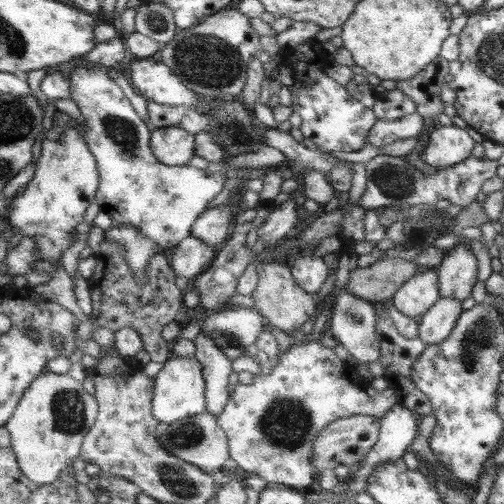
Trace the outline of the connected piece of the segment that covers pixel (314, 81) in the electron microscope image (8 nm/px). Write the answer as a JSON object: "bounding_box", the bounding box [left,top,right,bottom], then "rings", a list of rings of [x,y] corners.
{"bounding_box":[283,39,377,153],"rings":[[[308,39],[285,50],[283,56],[283,61],[287,61],[286,66],[294,74],[293,85],[287,87],[291,98],[289,108],[302,119],[301,136],[309,138],[318,150],[324,153],[360,150],[365,144],[366,134],[377,118],[371,109],[365,108],[349,96],[343,86],[331,80],[322,71],[322,68],[333,62],[333,59],[314,39]]]}

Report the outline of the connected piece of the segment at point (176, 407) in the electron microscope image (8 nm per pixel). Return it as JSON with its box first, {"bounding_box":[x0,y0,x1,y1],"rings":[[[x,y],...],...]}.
{"bounding_box":[153,356,207,426],"rings":[[[171,356],[154,379],[156,380],[156,390],[154,390],[153,397],[153,412],[162,426],[170,425],[188,416],[201,414],[207,410],[203,368],[195,356]]]}

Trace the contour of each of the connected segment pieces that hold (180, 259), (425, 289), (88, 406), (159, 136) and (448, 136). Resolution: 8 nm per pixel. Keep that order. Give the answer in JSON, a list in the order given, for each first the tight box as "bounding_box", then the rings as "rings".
[{"bounding_box":[172,236,212,282],"rings":[[[187,236],[174,249],[172,256],[172,267],[178,276],[187,278],[188,282],[194,276],[199,274],[199,270],[203,270],[209,262],[212,262],[211,248],[207,244],[203,244],[199,238],[195,236]]]},{"bounding_box":[389,268,440,316],"rings":[[[424,268],[410,276],[389,299],[402,315],[421,316],[440,297],[436,271]]]},{"bounding_box":[6,370,99,486],"rings":[[[49,370],[41,373],[25,391],[6,424],[13,440],[12,450],[25,476],[41,486],[60,480],[65,468],[72,467],[81,455],[84,438],[96,423],[99,411],[96,396],[89,394],[81,381],[71,378],[69,374]]]},{"bounding_box":[152,128,195,167],"rings":[[[154,128],[152,149],[163,164],[174,167],[187,165],[195,154],[194,135],[185,132],[184,128]]]},{"bounding_box":[420,125,474,169],"rings":[[[437,125],[420,157],[433,169],[453,166],[470,156],[474,143],[462,128]]]}]

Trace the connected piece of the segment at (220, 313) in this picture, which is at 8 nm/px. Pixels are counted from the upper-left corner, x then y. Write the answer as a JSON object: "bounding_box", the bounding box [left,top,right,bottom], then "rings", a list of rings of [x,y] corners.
{"bounding_box":[200,309,265,361],"rings":[[[253,309],[206,310],[201,312],[200,332],[209,337],[230,361],[235,360],[242,350],[253,344],[257,335],[265,329],[265,320]]]}

